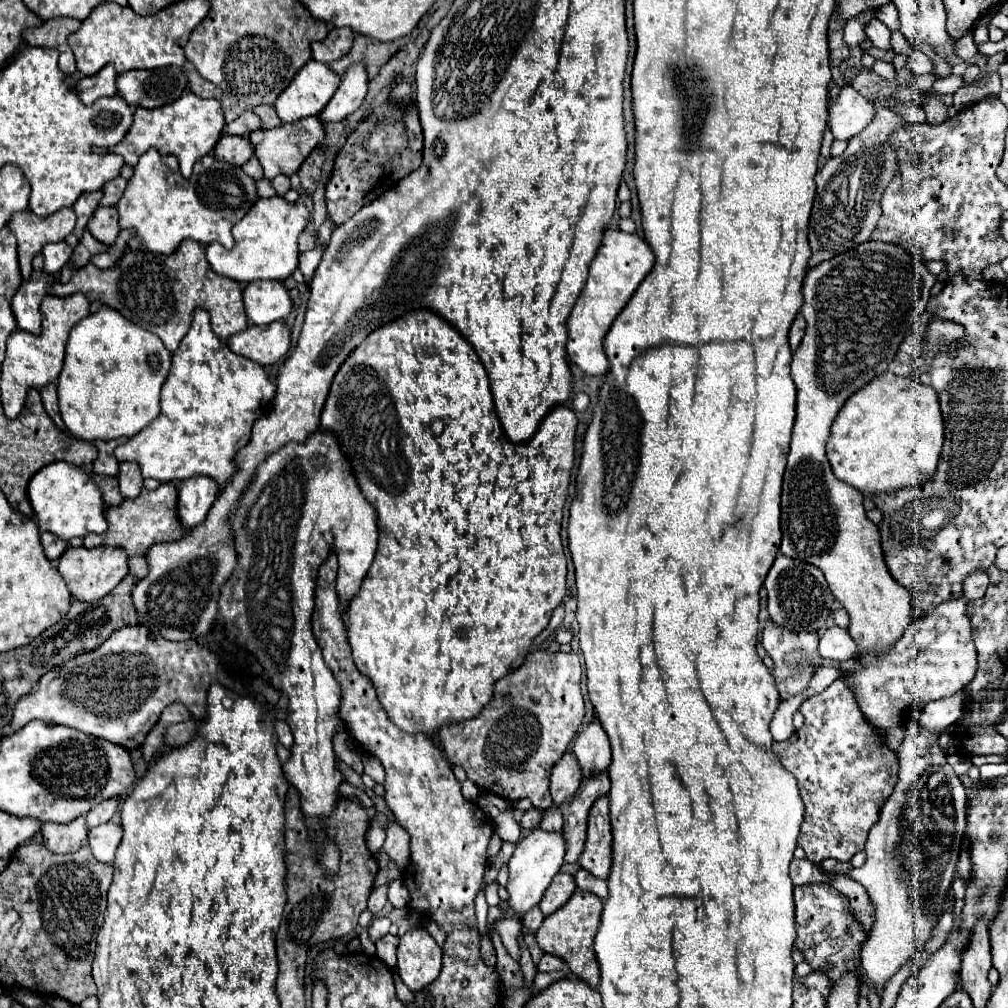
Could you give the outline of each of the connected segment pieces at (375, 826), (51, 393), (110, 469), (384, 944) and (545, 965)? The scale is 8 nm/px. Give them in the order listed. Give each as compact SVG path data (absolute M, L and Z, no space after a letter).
M371 821L371 827L369 827L369 831L367 831L367 847L369 847L373 853L377 853L377 851L383 847L383 841L385 841L385 831L383 831L383 827L381 827L379 823Z
M49 383L47 387L41 387L39 393L41 393L41 401L43 401L43 405L45 405L47 415L53 419L53 423L55 423L59 429L65 431L63 421L61 421L61 415L59 415L59 407L57 407L57 389L55 389L55 383Z
M117 439L117 441L95 441L95 447L99 451L99 457L93 463L93 473L99 475L117 475L119 471L119 461L113 455L113 449L117 445L121 445L125 439Z
M391 934L381 937L381 939L375 943L375 947L377 947L377 955L379 955L381 959L385 959L384 963L389 967L396 966L397 945L399 945L399 937L395 937L395 935Z
M545 953L537 965L539 971L561 971L563 967L565 967L565 961L559 959L557 955L549 955L549 953Z

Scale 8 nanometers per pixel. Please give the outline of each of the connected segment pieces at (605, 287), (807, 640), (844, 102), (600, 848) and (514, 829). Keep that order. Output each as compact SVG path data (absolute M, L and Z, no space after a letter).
M607 229L603 245L589 265L589 277L581 289L573 311L567 317L567 355L589 375L605 375L609 371L609 359L603 351L603 339L611 329L617 315L623 311L639 283L649 275L655 265L651 247L639 237L619 229Z
M771 621L765 623L763 627L763 637L761 643L767 651L767 655L773 659L773 675L775 675L775 683L777 689L781 693L781 699L789 699L793 695L803 693L809 687L809 681L813 679L813 675L817 673L817 669L821 667L823 657L819 655L819 635L813 633L793 633L787 631L783 627L775 627Z
M849 85L841 89L837 101L829 107L829 127L835 139L849 141L859 135L873 119L877 111L869 99L851 89Z
M599 797L587 821L587 841L579 865L589 873L607 879L611 867L611 825L609 825L609 797Z
M511 803L505 811L501 811L499 815L497 815L497 819L495 819L495 833L503 839L503 841L513 841L513 843L517 843L519 841L519 837L521 837L521 827L519 827L519 823L515 821L515 805Z

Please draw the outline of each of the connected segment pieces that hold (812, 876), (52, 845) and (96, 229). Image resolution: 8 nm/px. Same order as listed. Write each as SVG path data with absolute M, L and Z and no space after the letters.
M793 859L791 861L791 879L793 885L809 885L809 883L825 883L819 873L819 865L813 865L809 859Z
M83 817L71 823L43 823L43 845L51 853L73 853L87 841L87 823Z
M97 207L93 217L87 223L87 229L91 231L91 235L105 243L105 245L113 245L121 227L117 223L117 209L115 207Z

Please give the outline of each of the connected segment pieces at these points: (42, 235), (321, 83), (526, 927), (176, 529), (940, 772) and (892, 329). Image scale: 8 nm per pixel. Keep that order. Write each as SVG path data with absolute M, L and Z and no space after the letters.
M31 209L17 213L7 223L19 243L19 269L23 279L31 275L31 261L47 243L63 241L75 227L73 209L59 209L49 217L39 217Z
M311 59L299 75L295 75L287 91L283 91L275 101L279 119L283 123L295 123L299 119L319 115L335 95L339 83L339 75L335 75L327 65Z
M533 907L525 917L523 917L523 929L521 929L521 941L519 941L519 947L525 945L525 935L527 933L535 933L539 929L539 925L543 923L543 913L539 911L539 907Z
M171 483L159 485L155 491L141 489L137 499L125 499L117 507L107 507L105 519L107 519L109 529L101 535L101 539L103 539L101 543L125 549L129 573L135 575L137 579L143 579L147 575L147 563L145 563L143 555L151 545L179 541L185 533L177 519L177 489Z
M911 719L911 721L909 721L907 739L905 739L905 743L903 743L903 747L901 747L901 751L899 751L899 767L901 767L901 769L899 769L899 781L897 781L897 785L895 785L891 797L885 801L885 805L883 805L883 809L881 809L881 819L879 819L879 821L871 827L871 831L869 831L867 845L865 845L867 861L865 861L863 867L851 869L851 871L847 873L847 875L851 875L855 881L859 881L859 883L867 889L867 893L869 893L869 897L871 897L871 901L873 901L873 907L875 907L875 923L873 923L871 935L869 935L869 939L867 939L867 947L863 947L861 963L863 963L863 971L865 971L865 975L867 975L867 981L869 981L869 983L873 985L873 989L877 989L877 991L883 991L883 989L887 987L887 983L891 981L891 977L893 977L903 965L907 965L909 961L913 961L917 953L923 953L923 951L925 951L925 945L927 945L927 941L933 937L933 929L935 929L935 925L937 925L937 921L939 921L939 917L941 917L947 891L949 891L951 881L953 881L953 877L955 877L955 863L957 863L957 859L959 859L959 851L961 851L961 843L963 843L963 835L965 835L967 791L965 791L963 783L959 781L959 777L955 775L953 767L947 763L945 753L943 753L943 749L939 747L939 741L937 741L937 739L939 739L939 733L931 733L931 731L921 729L921 727L917 725L917 719Z
M867 241L851 251L823 261L815 269L807 271L803 281L801 315L807 321L807 329L791 361L791 377L797 387L797 417L781 493L781 553L811 563L823 571L835 599L841 601L851 617L849 633L859 645L859 655L883 651L901 637L905 627L911 623L911 595L889 575L881 553L879 529L865 515L863 495L833 475L825 447L831 437L831 425L839 415L837 411L853 393L887 371L887 365L897 355L897 349L907 337L911 325L925 311L931 297L929 291L935 281L937 277L925 269L925 259L911 255L911 251L895 243L879 241Z

